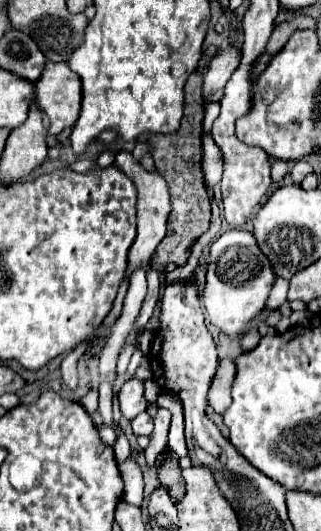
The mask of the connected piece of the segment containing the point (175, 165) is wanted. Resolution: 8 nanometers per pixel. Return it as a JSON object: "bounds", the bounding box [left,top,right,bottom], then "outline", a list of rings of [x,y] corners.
{"bounds":[150,71,210,271],"outline":[[[194,71],[186,81],[186,103],[182,125],[176,133],[170,135],[152,135],[152,159],[156,163],[156,171],[166,179],[170,189],[172,213],[168,217],[168,235],[154,251],[150,267],[162,271],[168,263],[176,263],[184,267],[190,255],[192,243],[208,231],[210,227],[210,201],[204,185],[204,175],[200,169],[202,159],[202,119],[204,119],[204,97],[202,97],[204,77]]]}

